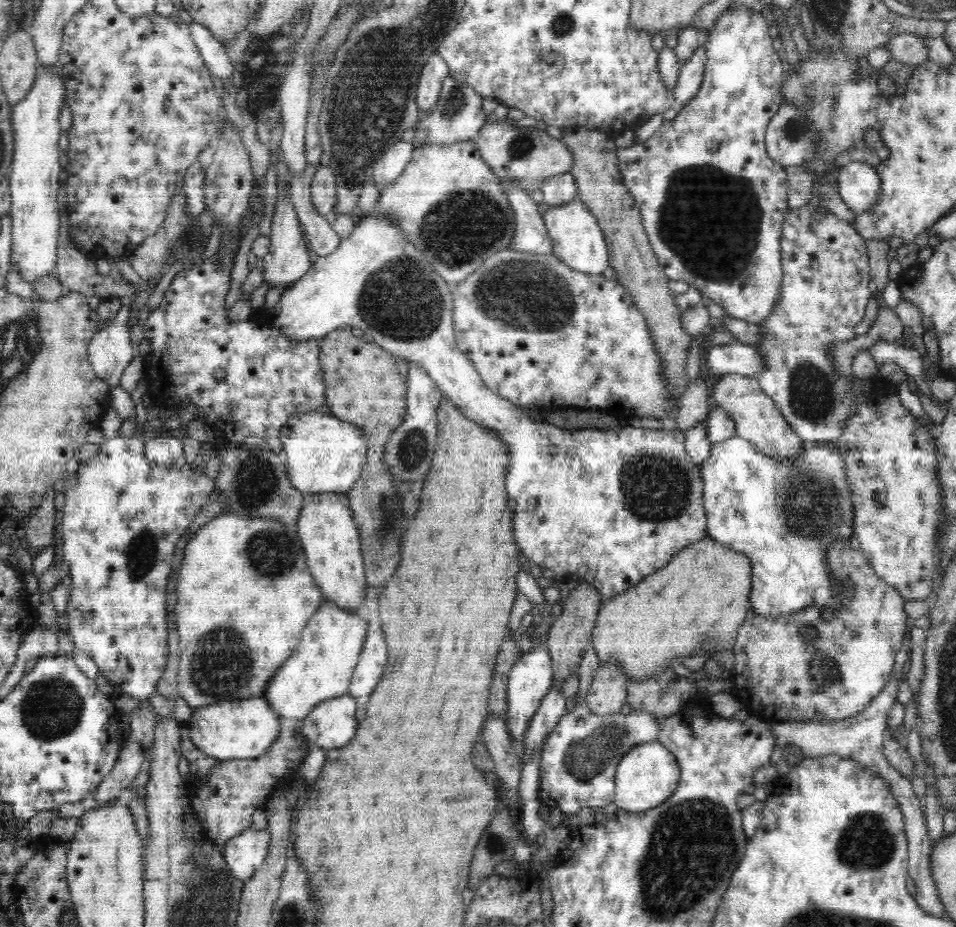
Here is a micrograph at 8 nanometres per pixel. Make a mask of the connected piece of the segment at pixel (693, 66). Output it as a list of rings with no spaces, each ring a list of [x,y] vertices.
[[[702,41],[678,73],[676,88],[673,90],[677,104],[686,105],[689,100],[696,97],[701,88],[704,68],[704,41]]]

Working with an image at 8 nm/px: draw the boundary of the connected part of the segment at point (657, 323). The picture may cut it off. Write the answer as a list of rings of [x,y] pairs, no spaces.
[[[586,125],[586,128],[570,128],[570,134],[564,134],[562,141],[568,151],[572,151],[571,173],[576,179],[579,200],[590,209],[602,229],[607,243],[608,264],[616,272],[615,279],[628,290],[638,310],[643,312],[655,348],[659,350],[660,357],[664,358],[663,372],[666,372],[667,384],[675,400],[680,400],[690,382],[686,366],[693,336],[684,331],[683,311],[678,309],[676,295],[668,288],[669,278],[664,275],[656,253],[652,250],[643,229],[639,208],[635,206],[635,200],[623,183],[614,139],[602,138],[599,130]]]

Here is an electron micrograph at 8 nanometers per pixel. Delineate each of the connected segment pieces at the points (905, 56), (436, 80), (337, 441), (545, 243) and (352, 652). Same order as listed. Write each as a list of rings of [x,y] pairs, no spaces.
[[[900,33],[885,44],[892,60],[904,64],[922,64],[928,60],[927,40],[914,33]]]
[[[434,52],[423,66],[419,76],[416,90],[416,100],[421,112],[428,112],[436,106],[436,100],[440,99],[444,79],[450,76],[447,62]]]
[[[314,411],[292,416],[281,430],[280,441],[290,483],[304,495],[347,493],[362,472],[366,457],[366,442],[361,429],[333,415]]]
[[[508,186],[506,191],[515,218],[514,236],[508,248],[518,252],[553,254],[552,239],[531,192],[514,186]]]
[[[328,600],[322,603],[304,627],[300,644],[294,648],[292,656],[268,682],[263,695],[268,706],[284,723],[296,724],[317,704],[348,693],[366,632],[368,624],[361,613],[346,611]]]

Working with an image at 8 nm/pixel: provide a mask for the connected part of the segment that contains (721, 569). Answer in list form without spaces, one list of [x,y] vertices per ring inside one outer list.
[[[710,536],[684,547],[659,572],[642,579],[626,592],[604,600],[591,632],[591,643],[599,664],[604,664],[604,660],[619,660],[627,678],[648,680],[669,668],[672,660],[696,656],[694,652],[700,652],[700,644],[719,644],[720,648],[724,648],[724,644],[734,645],[738,628],[750,612],[751,574],[751,560]]]

